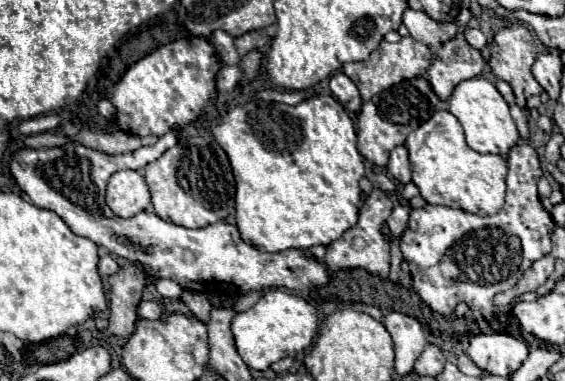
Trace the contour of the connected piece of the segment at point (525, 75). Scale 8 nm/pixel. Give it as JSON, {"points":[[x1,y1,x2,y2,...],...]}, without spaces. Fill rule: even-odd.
{"points":[[512,24,510,28,502,28,496,36,494,36,494,44,492,44,492,58,490,58,490,68,492,74,498,80,506,80,516,96,516,104,526,110,526,100,530,96,540,96,542,86,536,82,536,78,532,76,530,68,536,60,536,44,534,44,534,36,532,32,522,26,522,24]]}

